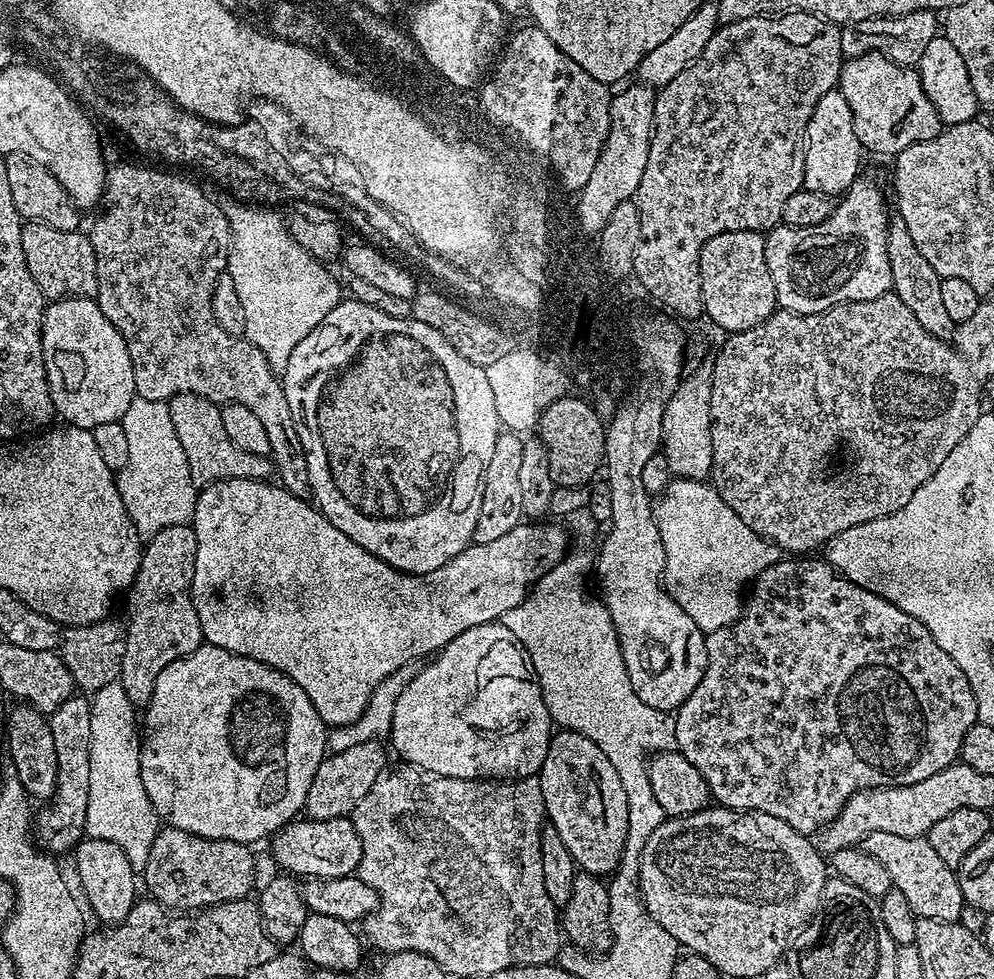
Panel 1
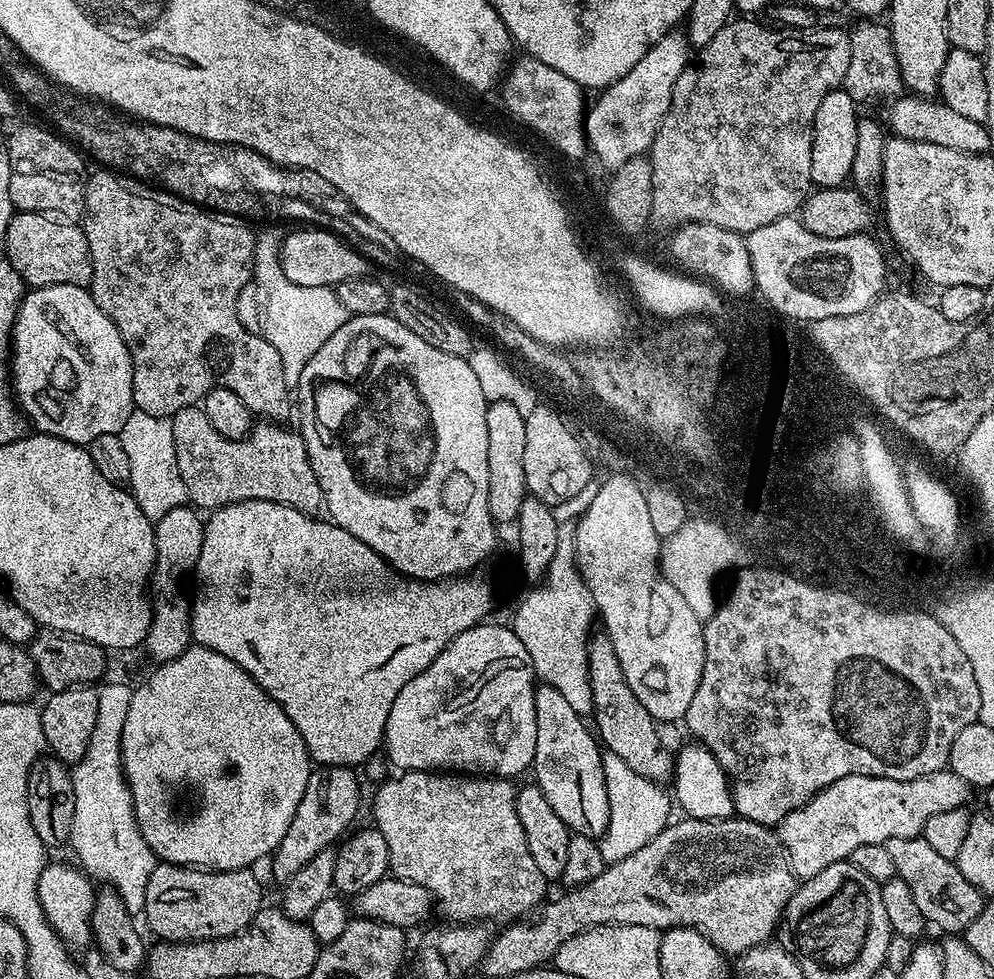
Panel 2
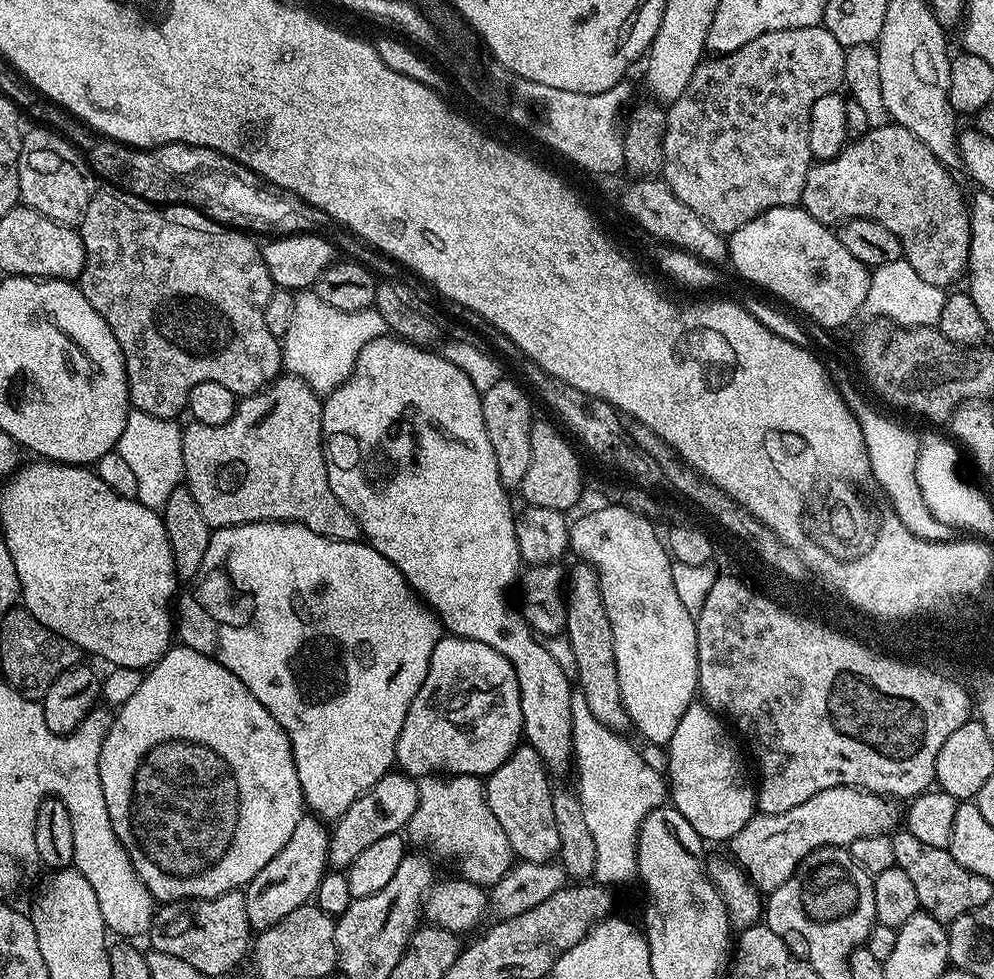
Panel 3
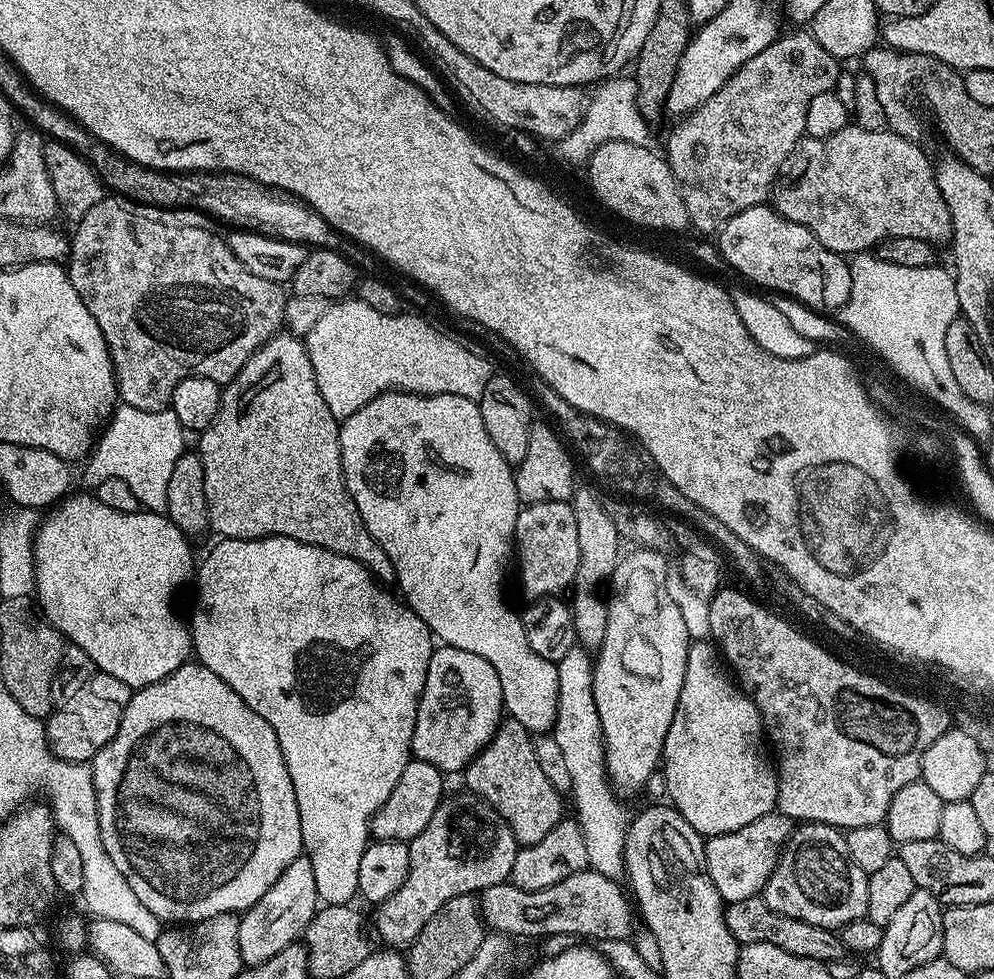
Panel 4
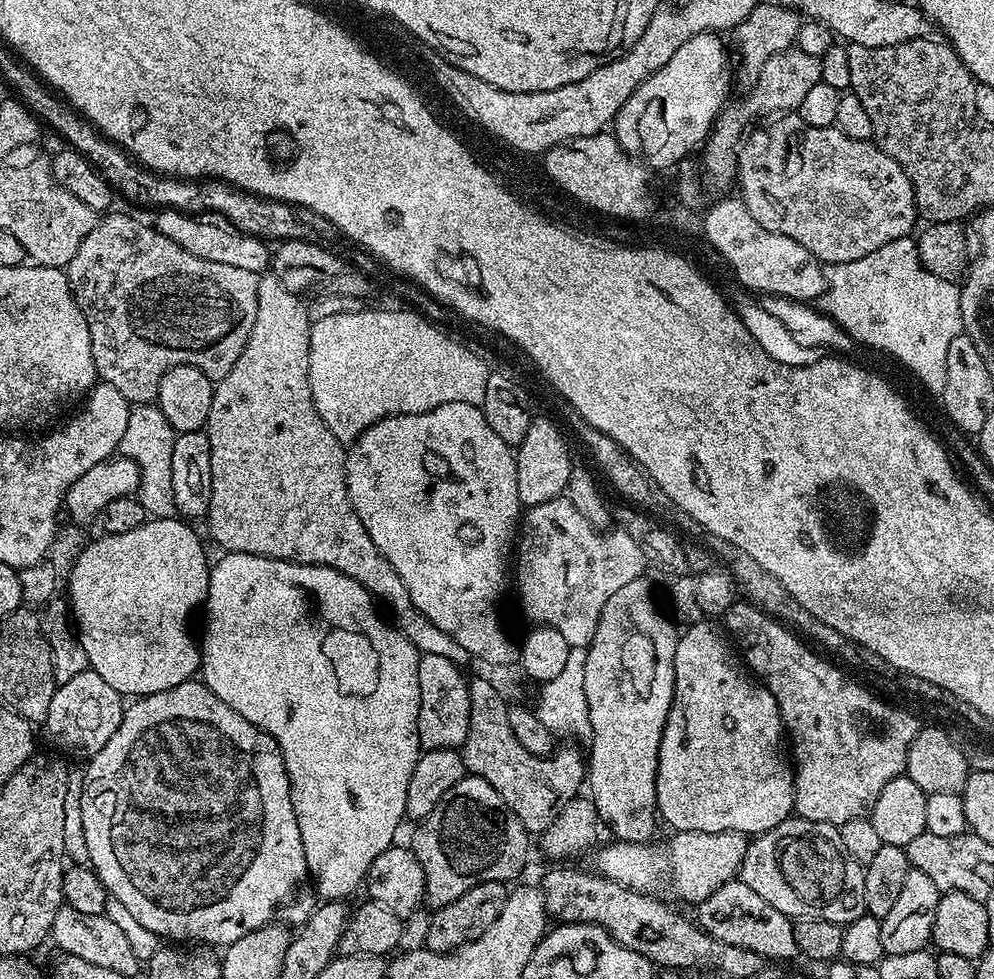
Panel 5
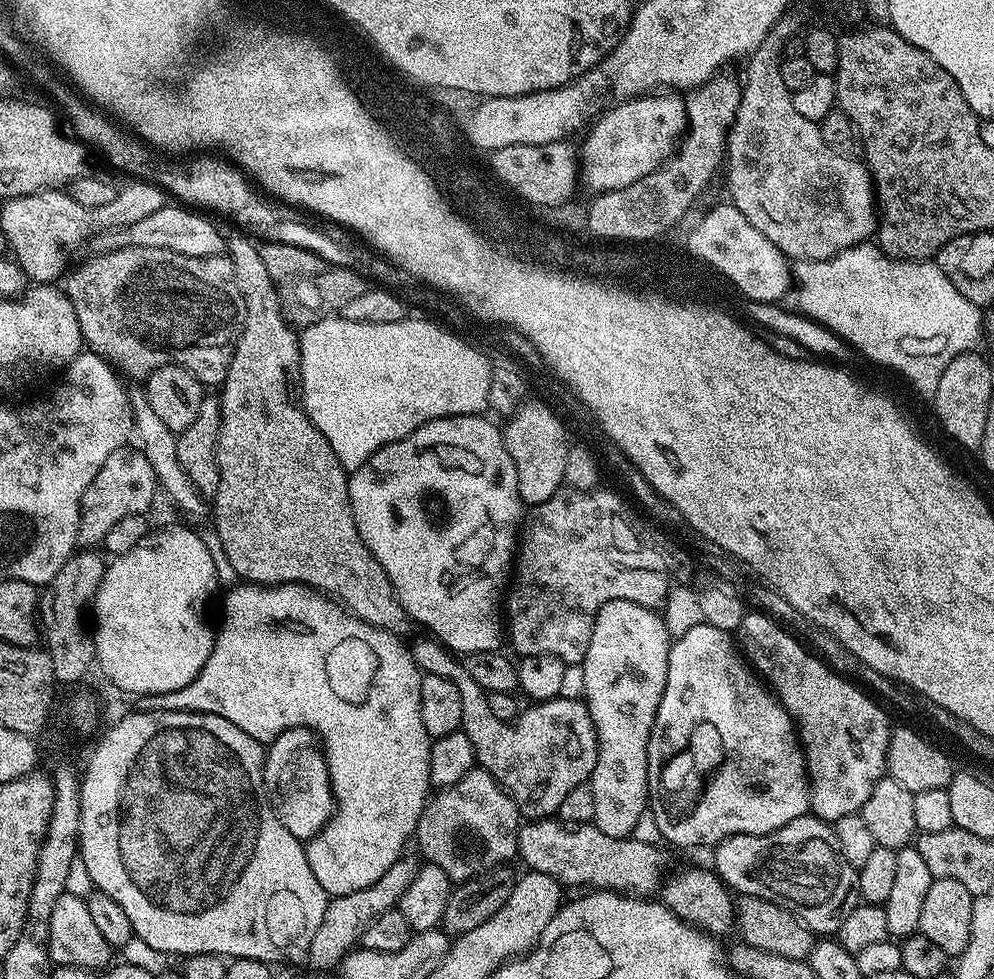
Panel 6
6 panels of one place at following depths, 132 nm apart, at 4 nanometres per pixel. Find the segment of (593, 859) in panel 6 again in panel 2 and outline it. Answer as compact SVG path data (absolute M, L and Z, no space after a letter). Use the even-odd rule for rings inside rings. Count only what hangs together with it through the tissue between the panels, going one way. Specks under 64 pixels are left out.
M950 770L909 780L850 774L826 786L815 798L806 802L806 806L794 810L785 820L780 821L778 835L788 857L788 867L801 881L806 881L814 874L826 870L826 866L834 866L834 862L849 859L852 852L858 850L858 846L863 844L887 844L889 838L920 836L926 822L934 818L934 814L965 807L972 795L974 795L974 789L966 782L966 778L958 778L958 774Z

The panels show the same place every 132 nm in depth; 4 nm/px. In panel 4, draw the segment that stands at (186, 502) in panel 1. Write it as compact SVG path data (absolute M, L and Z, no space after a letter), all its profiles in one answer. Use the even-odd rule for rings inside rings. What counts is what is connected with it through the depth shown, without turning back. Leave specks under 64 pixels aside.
M121 403L113 411L112 419L101 431L83 465L84 480L89 484L89 489L95 490L106 478L118 478L130 486L141 509L167 513L166 489L170 486L170 474L174 474L174 465L186 451L184 436L186 429L178 422L171 407L151 412Z

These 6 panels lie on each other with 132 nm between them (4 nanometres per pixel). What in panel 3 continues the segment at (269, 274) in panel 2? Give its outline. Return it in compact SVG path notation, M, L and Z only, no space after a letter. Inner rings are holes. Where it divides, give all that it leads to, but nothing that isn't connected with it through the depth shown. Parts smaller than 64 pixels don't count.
M301 291L295 297L292 321L282 337L284 368L291 375L305 380L317 394L333 392L346 383L356 369L358 354L371 340L377 340L385 332L384 319L375 307L343 312L334 310L334 306L326 306L326 302L318 299L315 291Z

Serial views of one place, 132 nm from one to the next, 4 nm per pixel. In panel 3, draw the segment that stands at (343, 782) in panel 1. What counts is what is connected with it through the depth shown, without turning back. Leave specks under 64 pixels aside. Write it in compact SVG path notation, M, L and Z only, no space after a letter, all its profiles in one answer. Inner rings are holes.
M315 815L301 816L298 826L294 826L294 834L286 841L286 846L254 874L254 878L243 889L246 902L246 918L253 930L272 928L282 918L286 918L298 906L309 903L315 897L322 878L329 871L328 860L329 831Z

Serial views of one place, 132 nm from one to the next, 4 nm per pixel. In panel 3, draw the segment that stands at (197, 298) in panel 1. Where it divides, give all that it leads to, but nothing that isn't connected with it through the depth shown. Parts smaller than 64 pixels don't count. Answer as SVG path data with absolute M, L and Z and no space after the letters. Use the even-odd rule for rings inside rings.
M115 186L105 187L98 190L90 198L86 206L84 215L78 224L78 231L82 238L82 246L86 250L86 262L80 275L78 286L102 314L106 326L118 338L118 346L122 350L122 358L126 366L126 378L128 379L128 398L131 407L137 412L154 414L154 418L166 418L167 420L179 417L179 412L183 413L188 407L190 390L198 386L198 382L218 382L221 386L226 386L237 398L252 396L255 392L260 392L268 387L277 376L281 375L284 368L284 353L281 341L270 334L270 326L266 326L264 311L270 302L274 285L270 278L270 270L266 270L266 262L262 255L261 245L255 244L253 237L243 230L233 230L217 220L211 220L209 216L204 216L197 208L189 208L187 204L150 204L147 200L138 198L134 194L125 192Z

